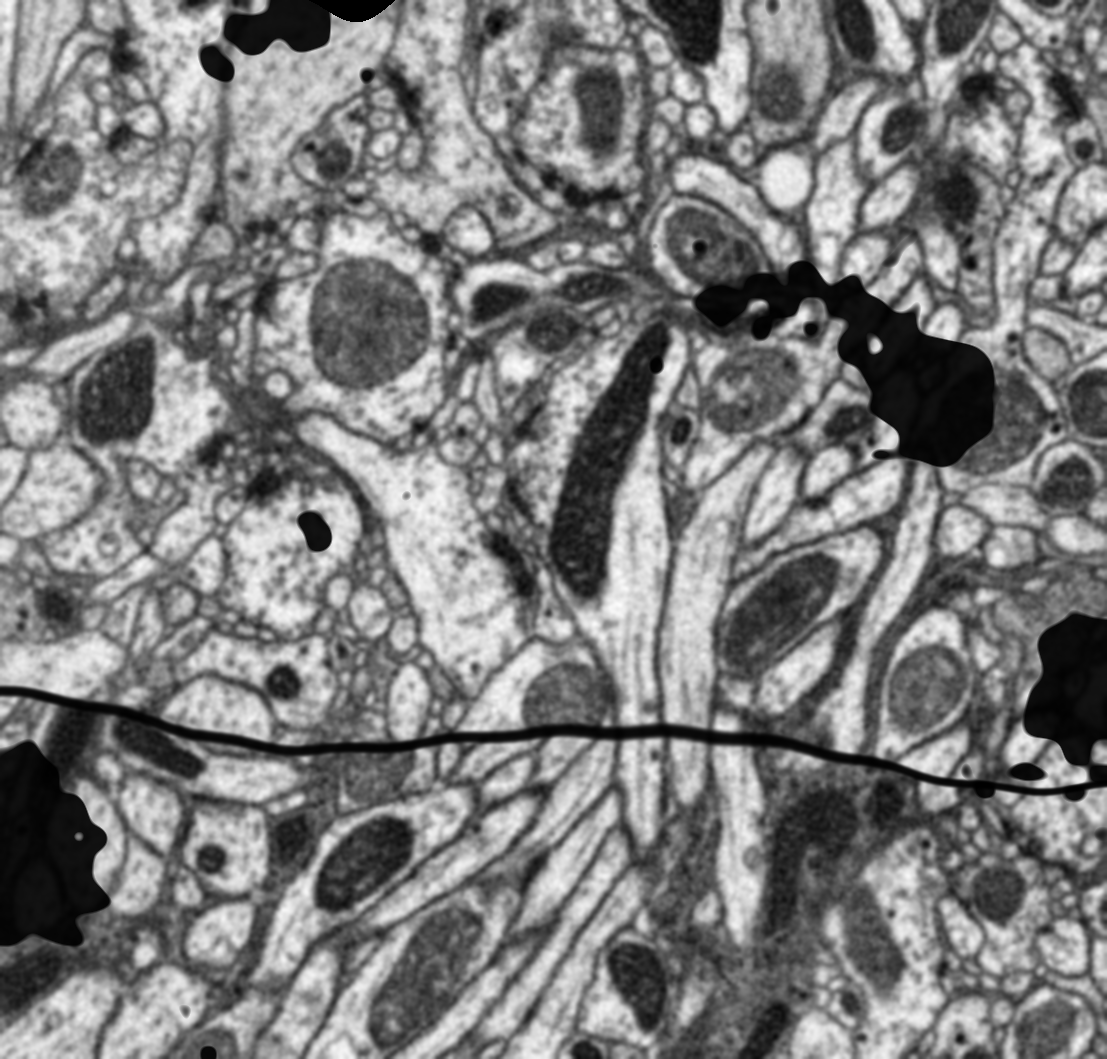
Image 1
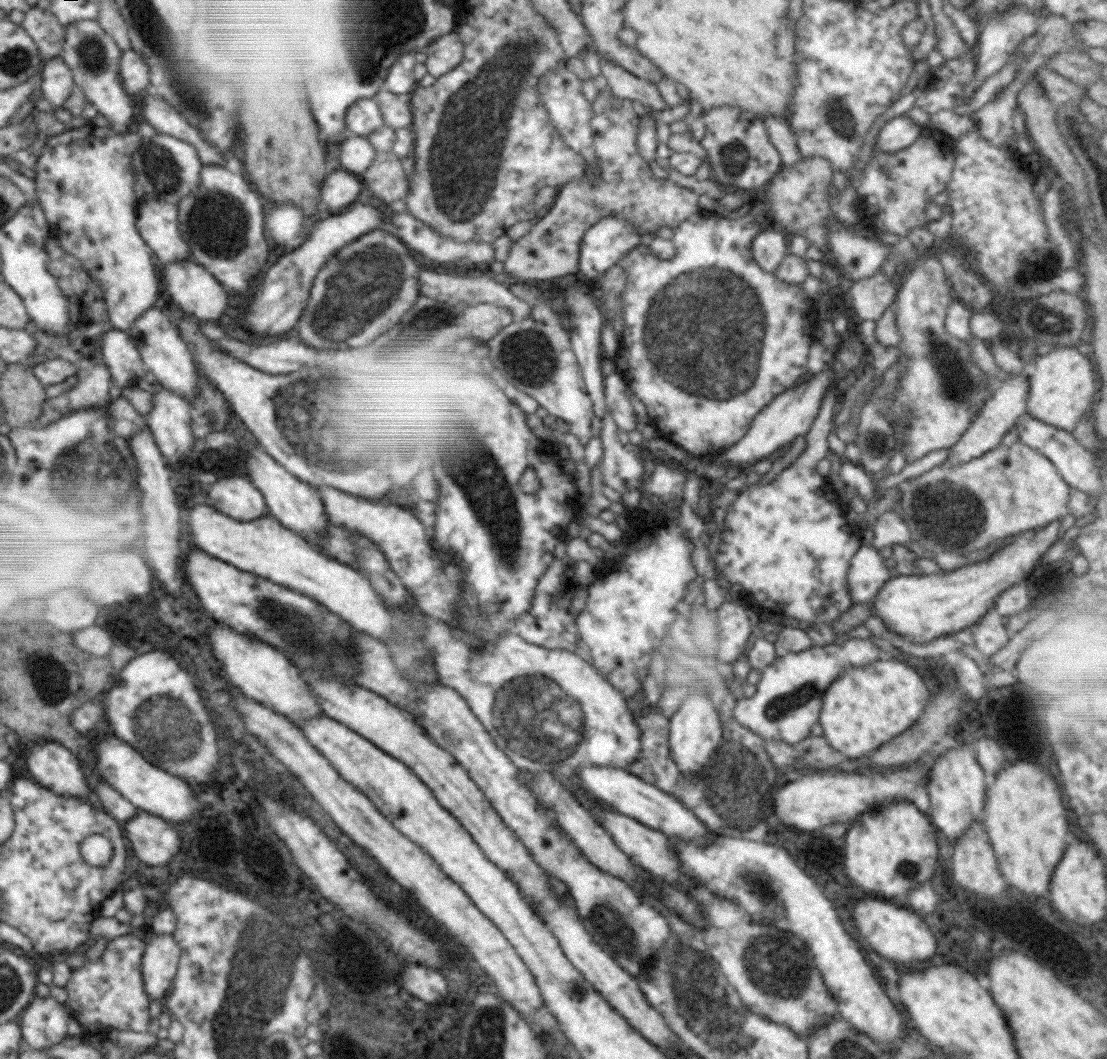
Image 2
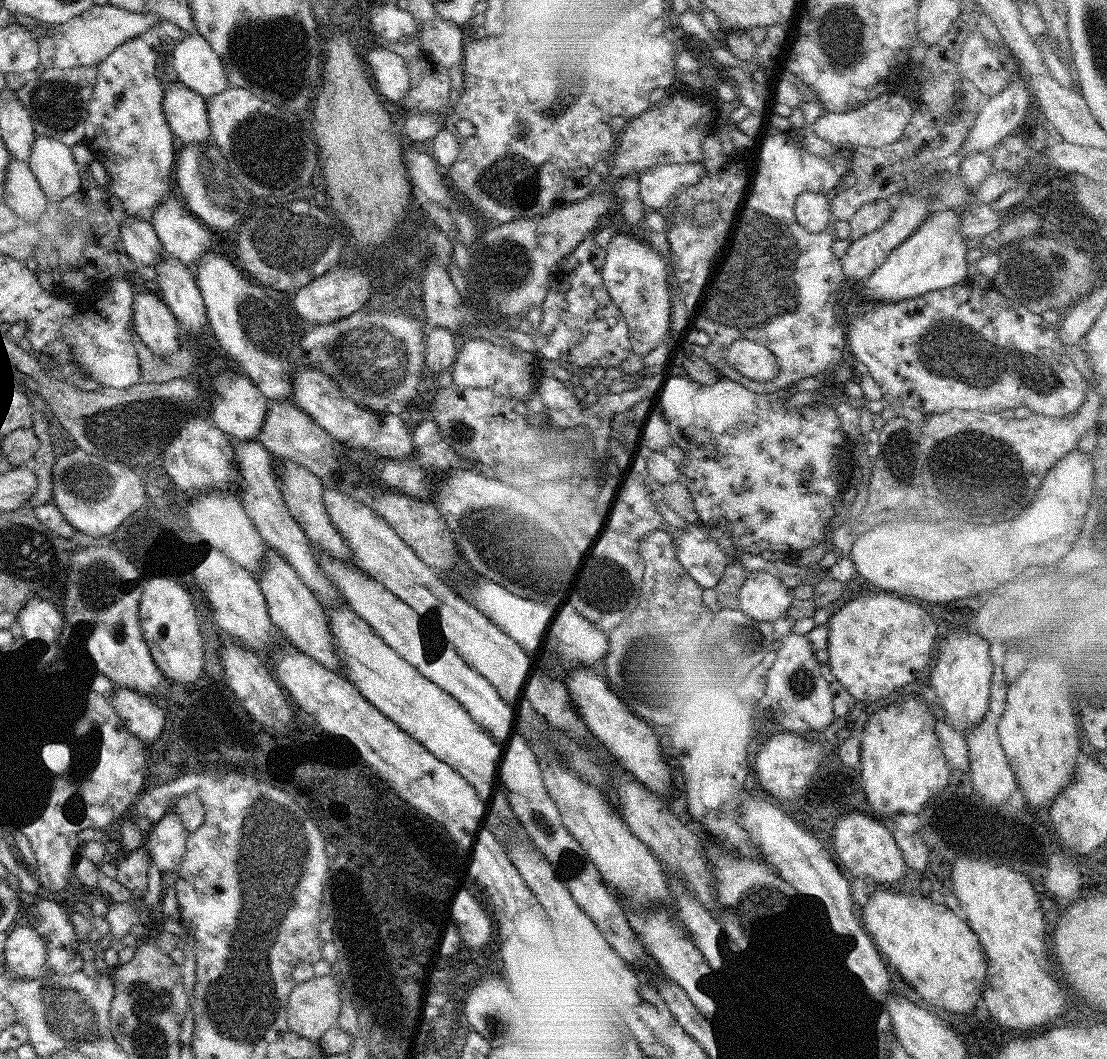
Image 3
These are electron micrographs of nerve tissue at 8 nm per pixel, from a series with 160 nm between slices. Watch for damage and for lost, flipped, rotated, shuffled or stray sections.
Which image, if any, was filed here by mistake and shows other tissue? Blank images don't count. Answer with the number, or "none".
none

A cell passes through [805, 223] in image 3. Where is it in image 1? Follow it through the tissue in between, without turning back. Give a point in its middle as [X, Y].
[304, 236]

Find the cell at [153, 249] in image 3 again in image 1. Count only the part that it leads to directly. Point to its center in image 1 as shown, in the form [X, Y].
[942, 330]

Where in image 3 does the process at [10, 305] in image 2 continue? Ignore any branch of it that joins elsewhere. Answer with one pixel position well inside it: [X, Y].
[24, 194]

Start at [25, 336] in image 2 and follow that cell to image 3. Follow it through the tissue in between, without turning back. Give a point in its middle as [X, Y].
[21, 243]

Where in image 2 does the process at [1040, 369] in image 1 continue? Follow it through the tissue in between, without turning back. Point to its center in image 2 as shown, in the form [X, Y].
[22, 394]

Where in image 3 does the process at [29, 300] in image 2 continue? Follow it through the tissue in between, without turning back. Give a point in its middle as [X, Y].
[53, 164]

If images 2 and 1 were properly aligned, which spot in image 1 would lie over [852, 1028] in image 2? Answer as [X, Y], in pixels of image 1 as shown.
[267, 1009]

